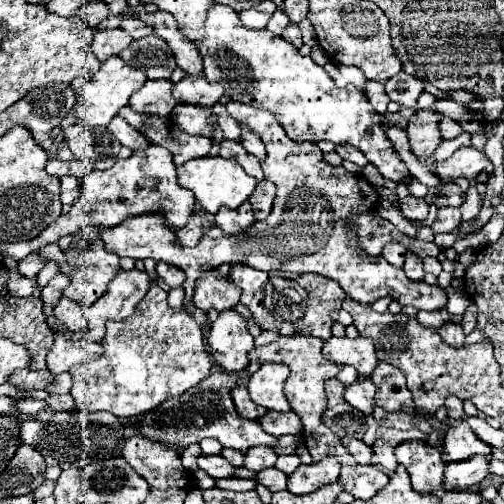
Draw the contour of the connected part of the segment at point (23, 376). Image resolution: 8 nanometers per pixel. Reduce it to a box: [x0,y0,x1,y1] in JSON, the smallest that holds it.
[8,370,56,392]

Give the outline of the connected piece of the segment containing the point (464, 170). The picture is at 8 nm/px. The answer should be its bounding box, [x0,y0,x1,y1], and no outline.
[436,148,490,182]

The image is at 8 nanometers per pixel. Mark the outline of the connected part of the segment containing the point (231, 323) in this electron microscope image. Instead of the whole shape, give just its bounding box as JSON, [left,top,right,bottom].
[206,312,254,372]

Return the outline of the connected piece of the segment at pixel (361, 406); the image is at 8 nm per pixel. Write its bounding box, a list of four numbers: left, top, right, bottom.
[344,378,376,414]

